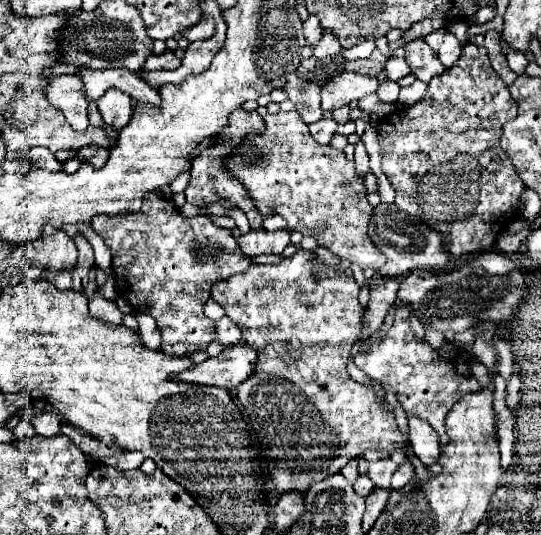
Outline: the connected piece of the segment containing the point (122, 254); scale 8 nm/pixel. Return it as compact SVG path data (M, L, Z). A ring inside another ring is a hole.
M145 194L139 212L105 216L91 220L91 228L105 240L113 256L113 276L117 294L133 308L155 318L163 334L161 350L169 356L187 356L205 350L215 340L215 322L203 314L211 284L227 280L253 266L227 228L213 224L209 216L187 218L165 196Z

